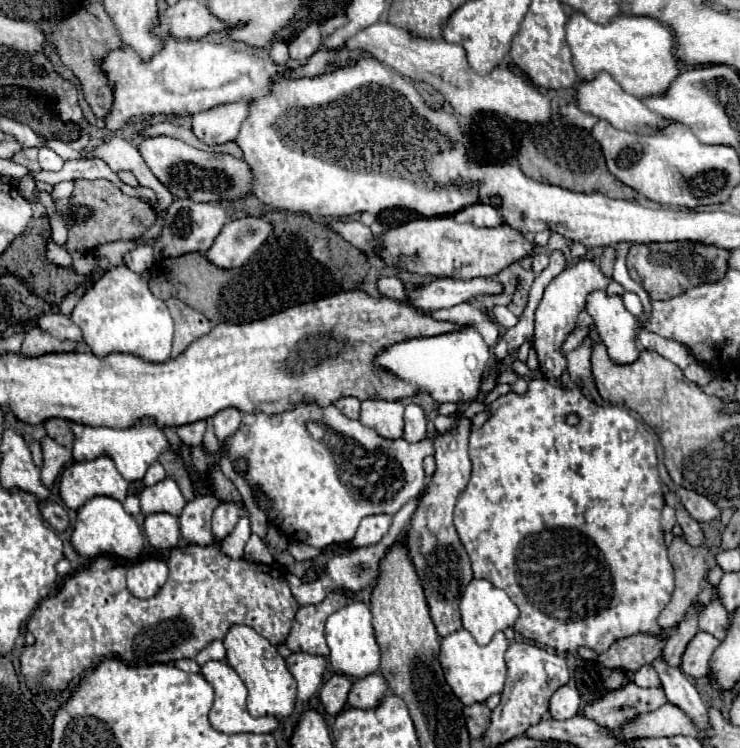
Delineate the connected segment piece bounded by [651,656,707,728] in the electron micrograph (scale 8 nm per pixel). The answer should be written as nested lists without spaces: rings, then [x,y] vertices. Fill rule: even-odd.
[[[663,656],[655,658],[651,666],[659,674],[669,702],[679,706],[693,722],[697,722],[699,728],[705,728],[707,726],[707,706],[701,702],[697,690],[687,680],[687,676],[681,672],[681,668],[669,666]]]

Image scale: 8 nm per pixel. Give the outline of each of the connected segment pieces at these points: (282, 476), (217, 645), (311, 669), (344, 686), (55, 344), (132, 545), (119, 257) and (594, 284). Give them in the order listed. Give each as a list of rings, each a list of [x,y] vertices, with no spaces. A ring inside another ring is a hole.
[[[299,404],[281,414],[245,414],[241,428],[229,438],[229,458],[239,456],[249,460],[245,480],[259,484],[267,498],[273,500],[273,510],[267,512],[269,522],[281,528],[289,538],[307,546],[325,548],[335,542],[349,542],[359,522],[371,514],[395,514],[409,500],[417,498],[425,488],[423,458],[433,454],[433,442],[427,438],[421,444],[407,444],[407,440],[385,440],[359,420],[349,420],[335,406]]]
[[[215,640],[215,642],[211,642],[209,646],[205,646],[205,648],[197,654],[197,658],[195,658],[195,662],[197,662],[199,666],[203,666],[203,664],[209,662],[209,660],[225,660],[225,646],[223,646],[221,640]]]
[[[291,654],[285,664],[293,678],[297,680],[297,700],[307,702],[321,686],[323,670],[327,658],[323,656],[309,656],[309,654]]]
[[[333,674],[325,682],[325,686],[321,690],[321,702],[323,702],[327,714],[339,714],[347,706],[347,696],[349,696],[351,686],[353,686],[353,682],[345,674]]]
[[[31,328],[25,334],[21,354],[23,356],[41,356],[47,352],[73,352],[75,344],[73,342],[63,342],[53,338],[49,332],[43,332],[41,328]]]
[[[95,496],[79,508],[71,534],[71,544],[83,558],[115,556],[125,562],[135,562],[143,552],[143,534],[135,518],[125,512],[121,502],[107,496]]]
[[[109,242],[97,248],[97,260],[95,264],[101,266],[103,270],[111,268],[111,266],[119,266],[123,264],[123,254],[129,252],[131,248],[135,248],[133,242]]]
[[[581,258],[577,264],[563,268],[563,272],[559,272],[549,286],[545,288],[543,300],[535,310],[535,336],[533,336],[533,346],[539,354],[539,362],[541,362],[541,370],[547,378],[557,380],[563,370],[565,370],[565,358],[559,354],[559,348],[563,344],[563,340],[573,332],[575,324],[577,324],[577,314],[585,308],[585,298],[587,292],[591,290],[599,290],[599,288],[607,288],[609,282],[613,282],[613,278],[605,276],[601,272],[601,268],[587,258]],[[551,360],[553,368],[545,368],[545,362]]]

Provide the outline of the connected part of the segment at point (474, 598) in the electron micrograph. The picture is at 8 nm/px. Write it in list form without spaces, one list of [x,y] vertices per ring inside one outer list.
[[[473,580],[469,588],[465,590],[465,596],[461,596],[461,616],[463,616],[463,628],[471,632],[477,644],[489,644],[493,634],[505,628],[511,628],[515,620],[519,618],[519,608],[511,602],[505,590],[495,588],[487,580]]]

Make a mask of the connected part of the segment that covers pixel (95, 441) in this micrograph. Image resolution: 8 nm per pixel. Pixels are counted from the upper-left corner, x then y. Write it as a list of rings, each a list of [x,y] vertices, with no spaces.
[[[149,418],[141,420],[139,424],[135,424],[133,428],[91,428],[91,426],[83,426],[83,424],[71,424],[71,430],[75,434],[75,442],[73,442],[73,458],[77,462],[87,462],[87,460],[95,460],[99,456],[109,456],[115,462],[115,468],[121,472],[121,476],[127,482],[135,482],[141,480],[147,472],[147,468],[157,462],[157,456],[163,450],[171,450],[163,430]]]

